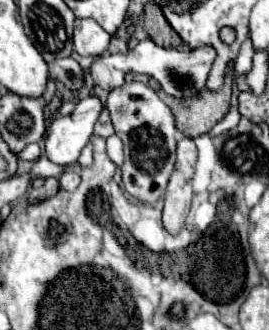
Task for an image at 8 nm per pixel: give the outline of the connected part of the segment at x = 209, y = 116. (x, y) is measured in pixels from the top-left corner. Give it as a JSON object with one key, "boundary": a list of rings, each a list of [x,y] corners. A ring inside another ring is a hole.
{"boundary":[[[227,76],[223,88],[219,92],[211,92],[205,98],[187,98],[179,100],[161,90],[159,84],[155,84],[155,92],[159,98],[171,108],[175,116],[175,126],[187,136],[187,138],[197,138],[201,134],[207,134],[229,110],[229,100],[231,100],[231,78]]]}

